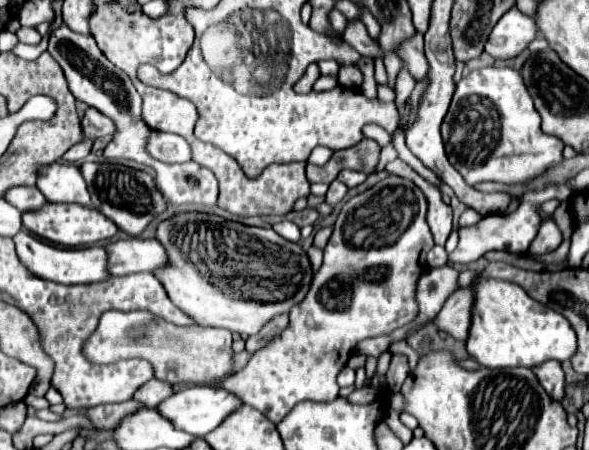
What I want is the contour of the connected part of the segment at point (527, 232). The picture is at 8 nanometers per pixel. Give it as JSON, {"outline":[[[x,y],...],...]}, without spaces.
{"outline":[[[548,183],[548,185],[544,185],[542,189],[536,189],[536,191],[526,191],[522,195],[522,201],[520,201],[516,211],[512,211],[504,217],[500,217],[498,213],[494,217],[486,215],[476,225],[458,229],[460,241],[458,241],[458,247],[448,255],[448,261],[450,263],[472,263],[472,261],[478,261],[480,257],[484,257],[484,253],[494,251],[494,249],[502,249],[502,251],[508,251],[508,253],[526,253],[530,243],[534,241],[538,227],[540,227],[540,221],[542,221],[540,215],[538,215],[538,207],[544,201],[568,199],[568,197],[570,197],[570,187],[558,187],[556,183]]]}

